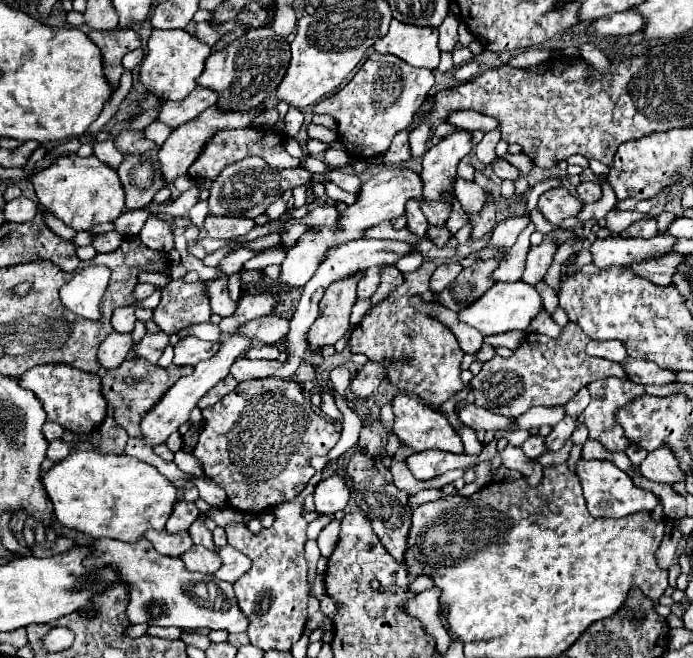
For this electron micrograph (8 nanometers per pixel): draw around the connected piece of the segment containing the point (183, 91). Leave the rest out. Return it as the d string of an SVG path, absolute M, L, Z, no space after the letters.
M154 30L148 40L146 60L140 68L140 82L150 94L162 100L184 100L198 86L198 78L210 52L210 46L194 42L194 38L186 34L186 30Z

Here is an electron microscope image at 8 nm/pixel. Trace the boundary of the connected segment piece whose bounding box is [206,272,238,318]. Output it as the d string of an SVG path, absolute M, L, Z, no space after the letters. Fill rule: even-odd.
M220 272L220 278L212 280L212 282L206 282L206 290L210 292L210 306L212 306L212 312L226 318L230 314L234 314L236 310L236 302L230 298L228 294L228 288L226 288L226 280L228 276Z

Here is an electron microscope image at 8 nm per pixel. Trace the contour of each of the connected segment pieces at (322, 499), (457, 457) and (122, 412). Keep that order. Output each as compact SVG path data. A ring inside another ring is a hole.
M338 474L322 480L316 486L314 504L316 504L316 512L320 514L336 514L346 508L348 500L350 500L350 490L346 486L346 480Z
M426 450L416 452L406 458L406 464L416 480L432 480L434 476L440 476L454 468L472 468L478 456L470 454L452 454L442 450Z
M142 358L136 360L126 360L122 362L122 366L110 370L104 378L102 378L102 394L108 400L108 404L114 406L114 420L130 434L136 438L142 438L140 432L140 420L146 416L148 410L154 408L156 402L160 402L160 398L166 394L166 390L170 390L170 386L174 386L174 382L182 376L188 376L194 368L192 366L168 366L168 368L160 368L156 364L150 364ZM132 376L138 380L138 384L128 386L124 384L124 378Z

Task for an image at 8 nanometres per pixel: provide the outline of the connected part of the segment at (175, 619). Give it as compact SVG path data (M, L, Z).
M140 536L134 544L106 538L94 542L92 546L94 550L102 550L102 556L96 558L90 554L90 562L86 562L86 566L100 568L112 564L120 572L120 580L130 586L130 604L126 614L132 624L176 626L182 630L210 628L226 630L230 634L248 628L250 622L238 608L232 584L222 582L216 576L186 570L180 558L158 554L144 536Z

